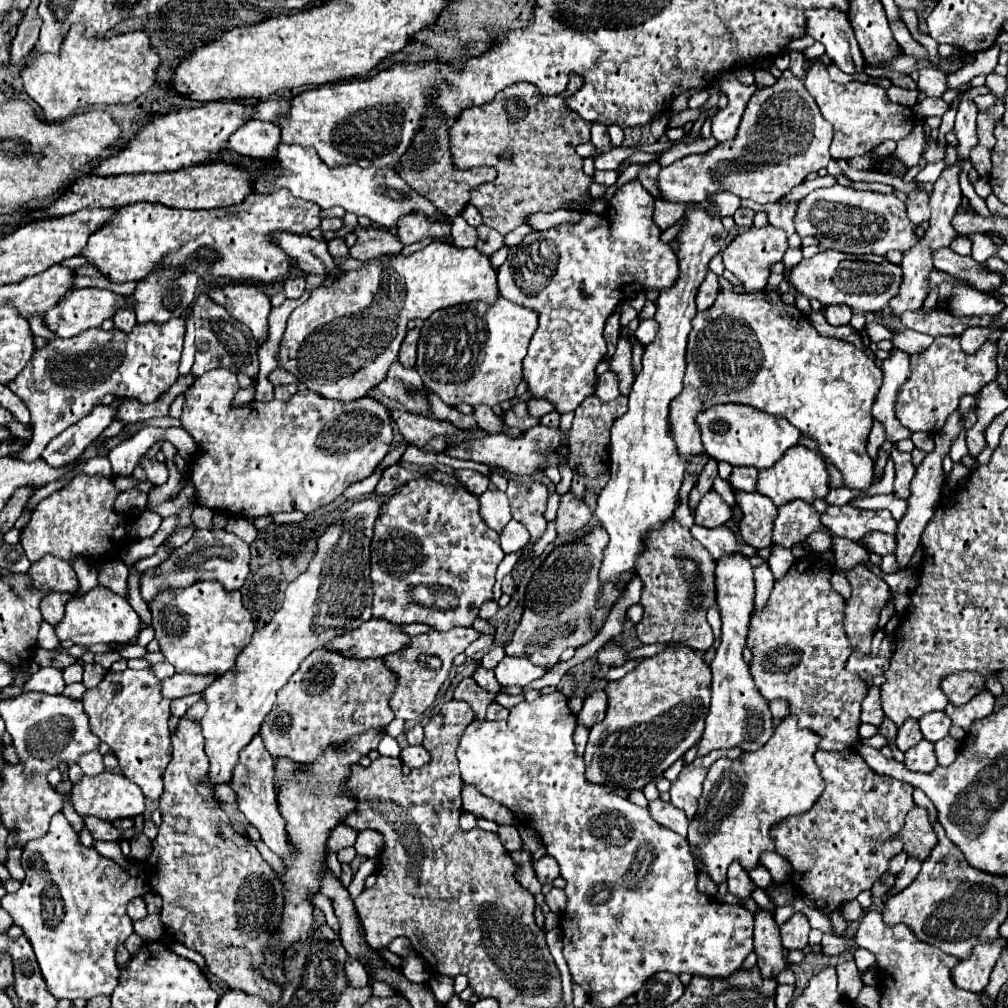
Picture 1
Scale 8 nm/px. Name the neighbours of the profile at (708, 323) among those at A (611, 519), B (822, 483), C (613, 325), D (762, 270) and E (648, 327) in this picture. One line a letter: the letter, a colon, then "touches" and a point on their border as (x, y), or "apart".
A: touches (679, 393)
B: touches (821, 456)
C: apart
D: touches (751, 292)
E: apart

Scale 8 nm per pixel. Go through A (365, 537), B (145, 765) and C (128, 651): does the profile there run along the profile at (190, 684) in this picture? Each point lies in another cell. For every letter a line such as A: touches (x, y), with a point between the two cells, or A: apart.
A: touches (209, 685)
B: touches (161, 693)
C: apart

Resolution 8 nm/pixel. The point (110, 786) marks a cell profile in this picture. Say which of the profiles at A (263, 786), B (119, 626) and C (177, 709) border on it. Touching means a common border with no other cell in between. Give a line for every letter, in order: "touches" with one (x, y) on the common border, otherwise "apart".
A: apart
B: apart
C: apart

